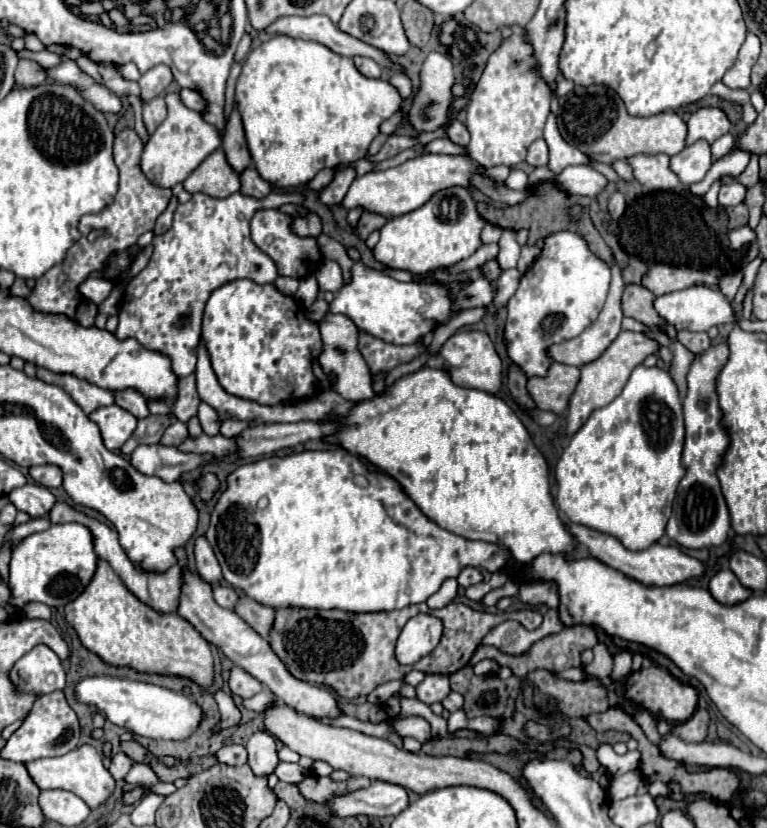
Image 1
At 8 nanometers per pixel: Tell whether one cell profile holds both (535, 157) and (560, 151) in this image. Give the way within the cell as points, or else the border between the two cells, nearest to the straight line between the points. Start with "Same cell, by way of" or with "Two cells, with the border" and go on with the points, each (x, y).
Two cells, with the border (543, 138), (547, 142), (547, 147), (549, 150), (549, 162), (547, 163), (547, 165)

